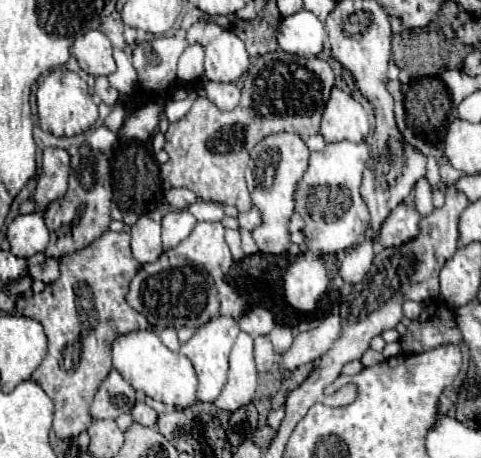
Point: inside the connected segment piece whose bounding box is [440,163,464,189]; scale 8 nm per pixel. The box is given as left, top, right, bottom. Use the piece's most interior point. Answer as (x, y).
(448, 174)

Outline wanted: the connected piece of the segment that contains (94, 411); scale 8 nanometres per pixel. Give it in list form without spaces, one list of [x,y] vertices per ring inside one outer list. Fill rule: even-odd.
[[[110,371],[110,375],[100,383],[94,395],[90,415],[94,419],[116,419],[122,413],[130,413],[134,401],[134,387],[126,383],[118,371]]]

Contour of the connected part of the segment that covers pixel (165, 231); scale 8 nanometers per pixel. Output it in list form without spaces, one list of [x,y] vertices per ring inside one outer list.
[[[170,211],[162,219],[162,243],[164,249],[178,245],[196,227],[196,217],[188,211]]]

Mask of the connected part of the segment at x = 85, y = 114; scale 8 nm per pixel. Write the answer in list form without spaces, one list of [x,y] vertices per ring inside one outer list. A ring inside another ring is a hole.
[[[54,69],[48,75],[44,75],[38,81],[38,91],[36,91],[40,127],[56,137],[72,137],[72,135],[84,133],[86,129],[103,125],[112,108],[106,107],[107,112],[104,115],[101,114],[100,105],[96,104],[92,97],[95,81],[96,77],[88,73],[86,73],[86,79],[82,81],[76,73],[68,69]]]

